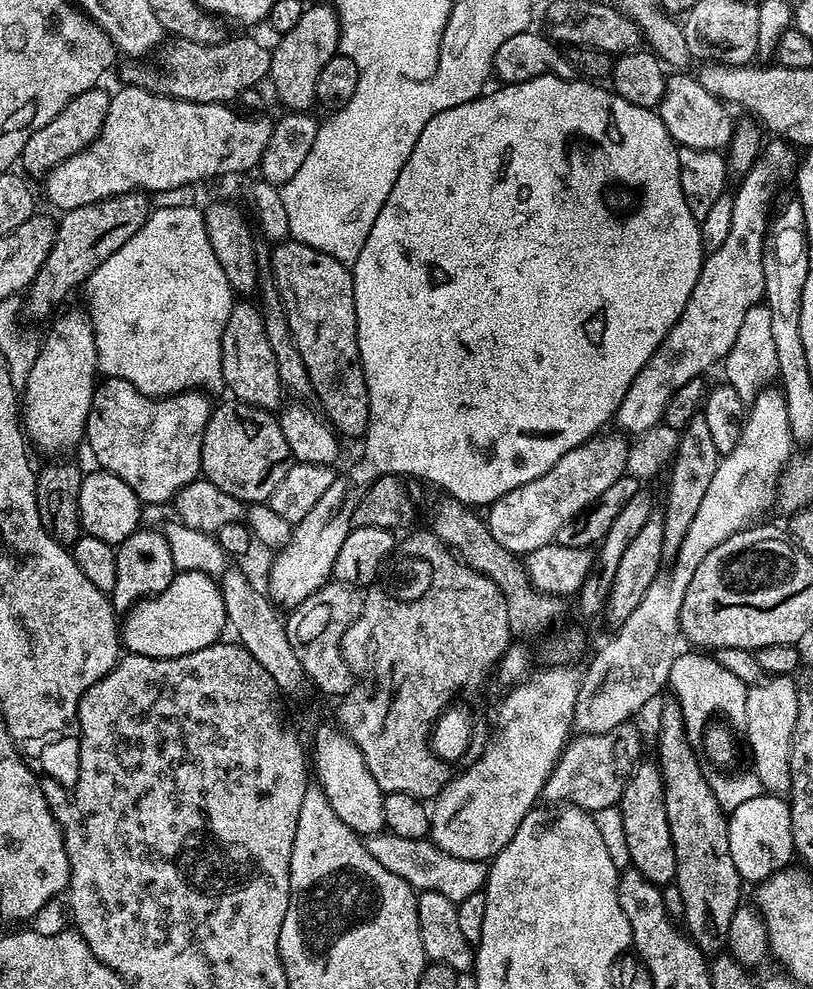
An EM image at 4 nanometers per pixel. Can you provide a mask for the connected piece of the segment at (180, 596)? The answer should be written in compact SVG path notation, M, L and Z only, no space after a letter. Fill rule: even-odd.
M190 569L177 571L166 590L129 608L122 620L120 639L129 653L161 660L178 658L217 643L223 628L226 617L219 583L204 572Z

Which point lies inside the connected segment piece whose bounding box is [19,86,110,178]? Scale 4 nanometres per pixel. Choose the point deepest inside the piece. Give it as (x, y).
(80, 121)

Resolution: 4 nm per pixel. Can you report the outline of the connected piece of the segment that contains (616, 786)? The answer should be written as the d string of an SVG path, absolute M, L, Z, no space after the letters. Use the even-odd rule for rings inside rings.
M625 722L606 734L580 734L576 741L566 743L545 783L543 799L564 800L560 802L593 814L603 808L617 807L628 777L641 759L640 732L634 725Z

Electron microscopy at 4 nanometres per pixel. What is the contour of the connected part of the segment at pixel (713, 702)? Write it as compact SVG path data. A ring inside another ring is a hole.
M698 650L681 651L674 658L674 666L670 670L670 678L667 687L672 690L674 703L682 710L684 729L689 737L700 738L704 735L704 729L708 727L715 712L721 712L729 721L743 721L746 714L746 698L749 685L742 682L742 678L734 678L726 666L722 666L719 659L703 654Z

